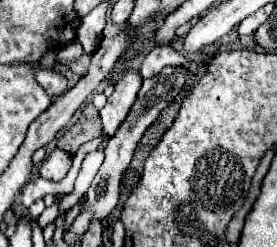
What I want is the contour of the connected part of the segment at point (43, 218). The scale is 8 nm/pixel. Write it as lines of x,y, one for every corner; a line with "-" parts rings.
55,196
54,199
54,203
50,207
46,208
43,214
41,214
41,216
39,216
37,219
39,226
41,226
43,229
49,223
53,222
59,214
60,198
58,196

